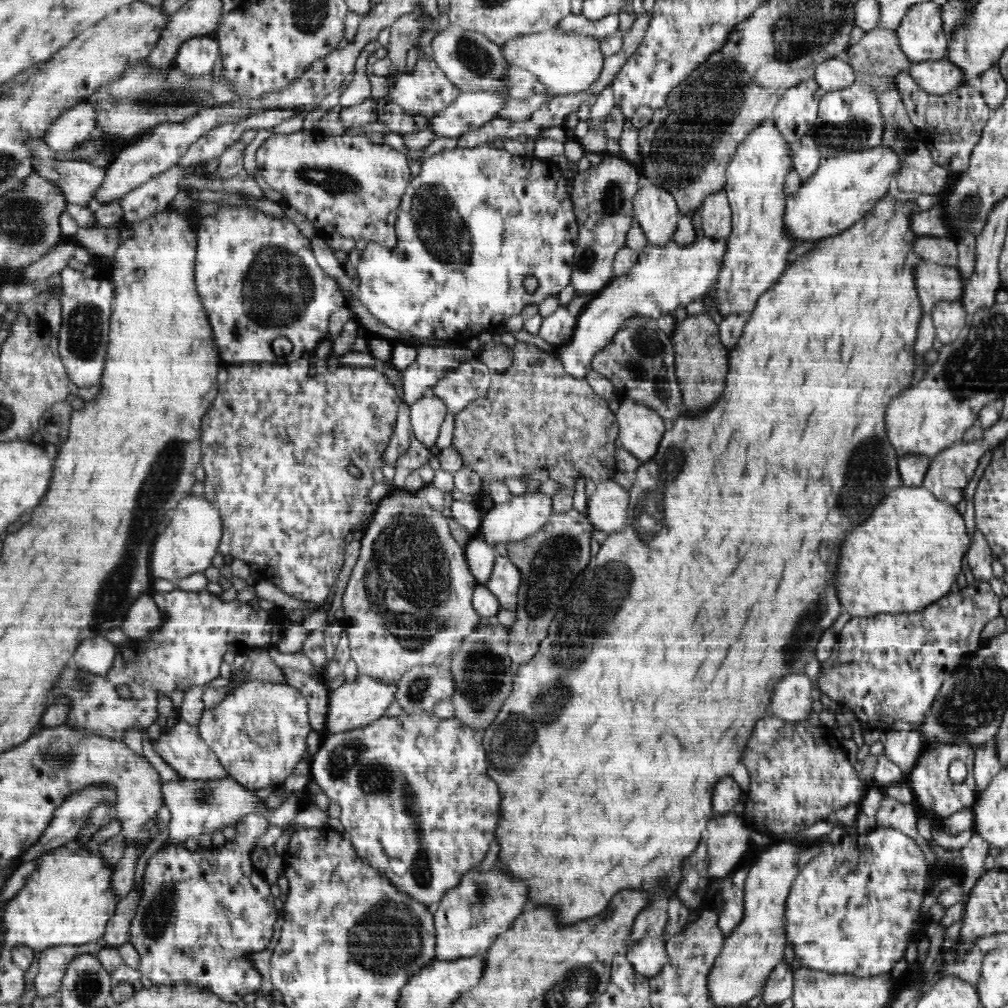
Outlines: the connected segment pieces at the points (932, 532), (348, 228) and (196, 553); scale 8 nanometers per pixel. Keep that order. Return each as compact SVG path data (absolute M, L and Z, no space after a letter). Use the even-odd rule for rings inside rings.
M903 484L895 488L880 506L876 506L872 518L868 518L864 526L856 526L856 530L844 538L844 550L840 552L840 578L836 578L842 607L852 617L862 618L882 613L913 613L939 601L955 590L962 559L966 559L967 550L974 545L973 535L968 529L956 506L937 499L926 487Z
M321 129L274 133L257 149L260 176L278 190L288 205L304 214L322 233L336 232L343 238L364 240L383 247L397 246L397 210L410 184L410 161L386 143L372 143L366 135L325 135Z
M190 494L184 496L173 509L172 520L156 538L152 547L150 560L152 580L162 578L176 584L186 576L204 572L212 565L212 558L219 549L222 529L220 511L216 509L215 503L208 502L203 496Z

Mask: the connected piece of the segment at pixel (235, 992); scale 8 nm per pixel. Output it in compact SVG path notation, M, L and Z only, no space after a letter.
M248 813L245 817L242 817L234 826L235 835L233 840L227 838L224 846L215 847L212 845L209 848L201 848L198 850L188 850L185 844L176 844L176 846L164 846L160 848L158 852L152 854L148 858L148 863L143 874L142 884L143 896L142 904L138 908L138 912L134 915L130 923L129 933L131 937L129 942L134 945L134 948L138 951L140 957L139 971L152 981L153 985L171 986L178 983L192 984L213 992L217 997L220 997L224 1002L237 1003L242 1001L242 997L246 994L257 994L261 988L262 976L260 972L254 967L254 964L248 959L248 955L252 952L262 952L270 946L273 946L275 938L277 937L277 928L274 926L279 916L280 902L274 898L270 893L270 884L266 881L266 877L262 870L259 870L252 863L250 859L253 849L257 844L260 836L268 830L269 824L266 821L266 815L260 813Z

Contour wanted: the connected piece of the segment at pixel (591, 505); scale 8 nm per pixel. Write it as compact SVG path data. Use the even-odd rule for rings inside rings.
M613 478L596 483L596 490L587 503L587 515L596 530L609 534L626 526L629 492Z

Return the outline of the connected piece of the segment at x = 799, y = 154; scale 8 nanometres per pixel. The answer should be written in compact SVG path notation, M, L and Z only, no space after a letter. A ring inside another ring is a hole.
M810 134L789 143L793 158L793 168L802 180L810 178L823 160L818 144Z

